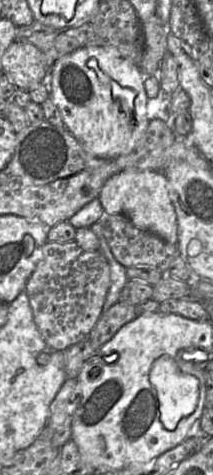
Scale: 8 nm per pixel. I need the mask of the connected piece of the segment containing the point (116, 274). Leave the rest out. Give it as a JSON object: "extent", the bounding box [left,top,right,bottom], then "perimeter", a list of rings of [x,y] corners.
{"extent":[90,221,128,312],"perimeter":[[[97,221],[90,226],[99,241],[99,251],[105,256],[110,266],[110,287],[103,305],[103,312],[106,312],[118,300],[120,293],[128,281],[126,268],[121,265],[113,256],[109,245],[103,235],[101,224]]]}

